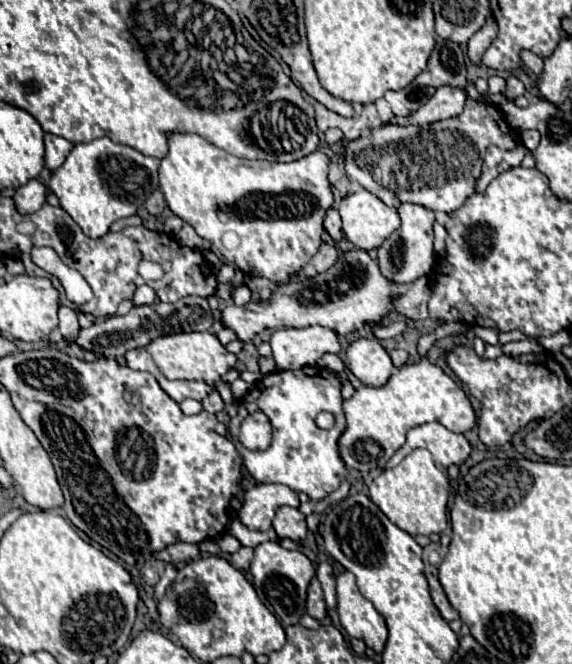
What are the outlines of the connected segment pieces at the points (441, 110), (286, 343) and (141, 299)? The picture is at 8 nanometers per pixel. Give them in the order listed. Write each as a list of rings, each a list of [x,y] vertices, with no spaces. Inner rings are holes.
[[[438,87],[436,93],[430,97],[428,103],[424,103],[418,111],[406,115],[406,117],[392,117],[388,123],[390,125],[418,125],[426,127],[430,123],[450,119],[462,113],[464,101],[466,101],[466,91],[454,89],[454,87]]]
[[[320,325],[274,331],[270,347],[278,369],[304,369],[316,365],[324,353],[338,355],[342,351],[338,335]]]
[[[142,285],[142,287],[136,289],[136,293],[132,297],[132,303],[136,307],[140,307],[140,305],[152,305],[154,303],[154,297],[156,297],[156,293],[148,285]]]

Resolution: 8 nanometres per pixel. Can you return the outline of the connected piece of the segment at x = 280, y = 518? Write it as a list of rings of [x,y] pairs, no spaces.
[[[282,507],[282,509],[276,511],[274,531],[278,533],[278,537],[292,539],[296,543],[304,541],[306,535],[308,535],[304,515],[298,509],[290,509],[290,507]]]

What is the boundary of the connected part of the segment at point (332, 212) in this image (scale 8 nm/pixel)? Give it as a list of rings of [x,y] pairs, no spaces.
[[[328,209],[326,213],[326,221],[324,221],[324,227],[328,231],[328,235],[332,237],[334,243],[340,243],[342,241],[342,223],[340,223],[340,215],[336,209]]]

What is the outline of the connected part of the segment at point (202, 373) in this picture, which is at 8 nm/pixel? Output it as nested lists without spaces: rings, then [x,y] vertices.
[[[178,333],[178,335],[170,335],[170,337],[160,337],[158,341],[152,341],[146,351],[152,355],[154,363],[160,367],[160,371],[164,373],[166,379],[184,379],[184,381],[204,381],[208,383],[212,389],[216,389],[222,397],[222,401],[228,403],[236,403],[230,383],[226,383],[222,379],[222,375],[226,375],[230,369],[236,367],[238,357],[230,351],[226,351],[226,347],[220,345],[220,341],[212,335],[212,333]]]

